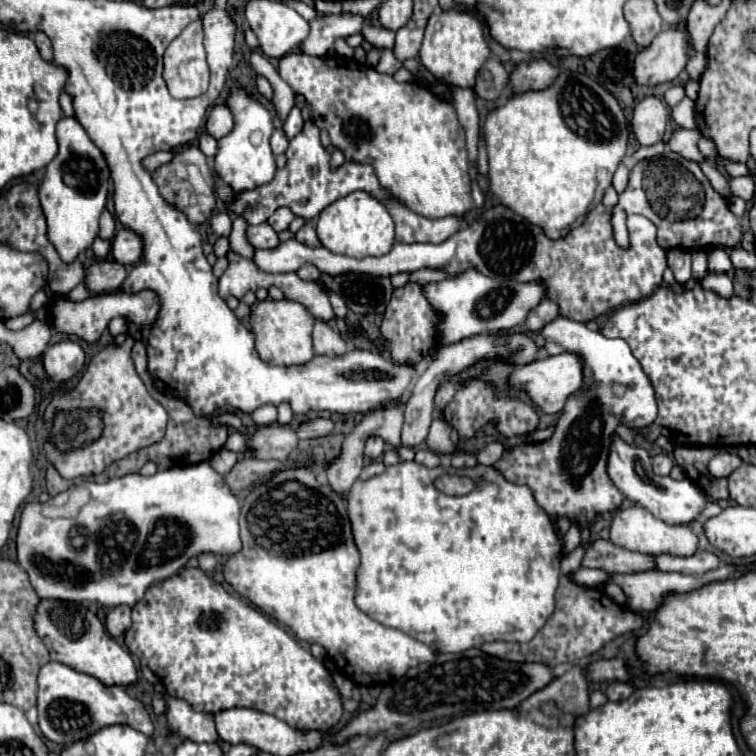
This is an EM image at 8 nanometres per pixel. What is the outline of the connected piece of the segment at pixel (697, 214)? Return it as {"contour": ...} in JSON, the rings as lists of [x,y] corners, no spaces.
{"contour":[[[666,151],[650,161],[640,161],[632,167],[628,187],[620,193],[618,203],[612,209],[612,233],[616,245],[622,249],[630,247],[626,219],[628,215],[642,215],[656,225],[656,239],[662,249],[684,249],[698,251],[710,247],[736,247],[742,239],[740,221],[728,207],[728,201],[718,195],[700,167],[692,161],[682,159],[674,151]]]}

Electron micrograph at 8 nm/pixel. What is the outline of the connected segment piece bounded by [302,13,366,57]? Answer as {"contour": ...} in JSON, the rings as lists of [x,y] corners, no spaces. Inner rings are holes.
{"contour":[[[352,13],[338,15],[318,15],[310,21],[310,35],[302,45],[306,55],[326,55],[336,39],[346,39],[350,35],[362,35],[366,17]]]}

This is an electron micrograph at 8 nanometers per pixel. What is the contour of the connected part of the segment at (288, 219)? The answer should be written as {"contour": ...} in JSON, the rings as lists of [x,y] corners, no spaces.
{"contour":[[[280,207],[280,209],[276,209],[276,213],[268,219],[268,223],[272,225],[272,229],[274,231],[284,231],[284,229],[288,229],[288,225],[292,223],[292,219],[294,219],[294,215],[292,215],[292,211],[288,209],[288,207]]]}

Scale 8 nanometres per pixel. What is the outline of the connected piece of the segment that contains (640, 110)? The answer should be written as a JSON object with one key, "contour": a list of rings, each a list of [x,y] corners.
{"contour":[[[646,97],[634,107],[632,117],[632,131],[640,145],[654,145],[662,141],[666,123],[670,115],[666,111],[666,105],[656,97]]]}

